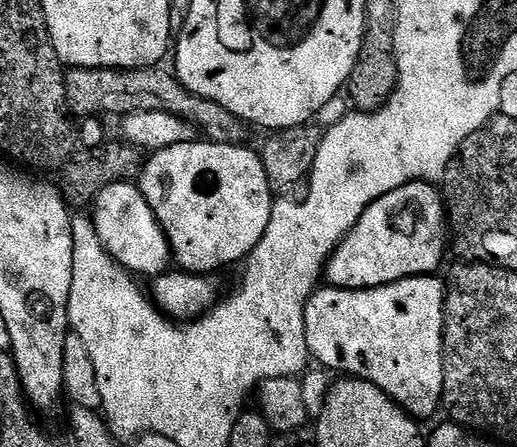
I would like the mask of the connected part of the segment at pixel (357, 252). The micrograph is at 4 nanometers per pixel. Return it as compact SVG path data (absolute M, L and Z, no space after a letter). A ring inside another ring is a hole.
M411 180L409 184L398 186L394 190L390 190L390 194L386 194L382 198L375 200L375 202L362 213L356 225L342 238L340 245L338 245L332 252L332 255L329 256L326 265L326 280L327 283L334 288L377 288L378 286L386 286L399 280L405 280L407 276L431 276L437 271L436 267L439 266L440 259L444 256L444 248L446 252L446 213L444 211L444 197L438 191L435 183L426 180Z

